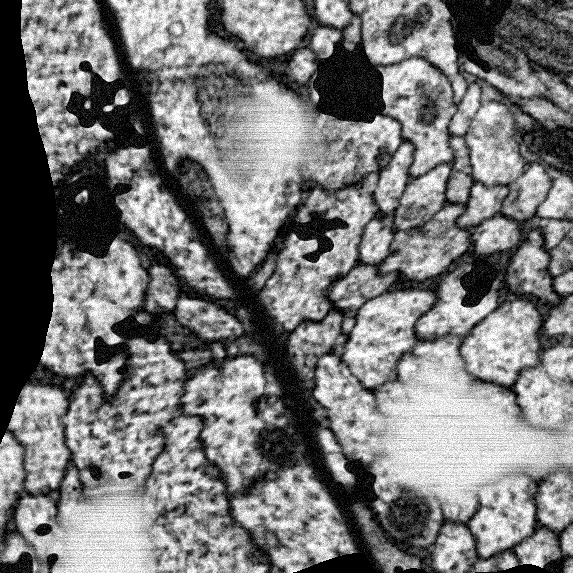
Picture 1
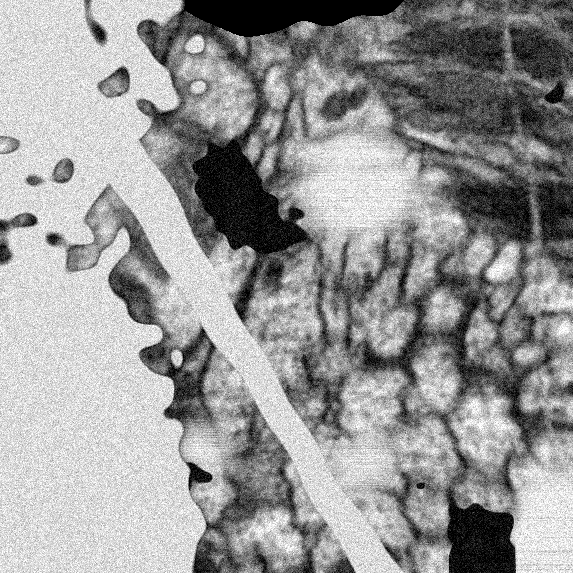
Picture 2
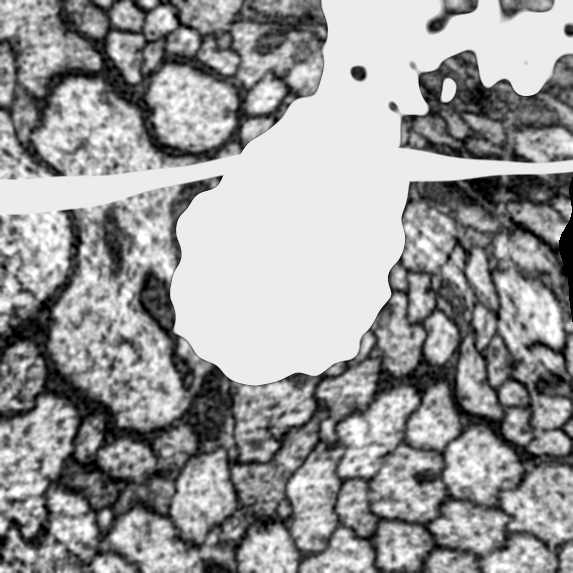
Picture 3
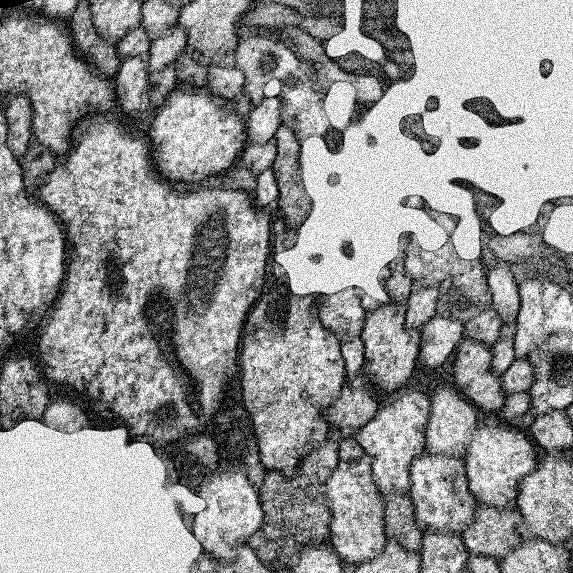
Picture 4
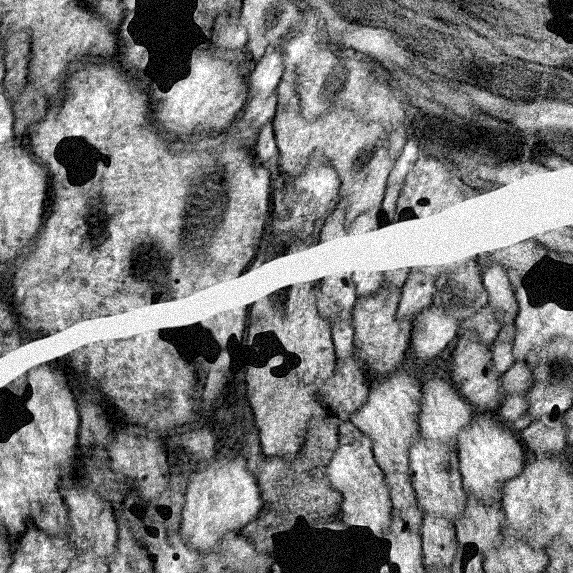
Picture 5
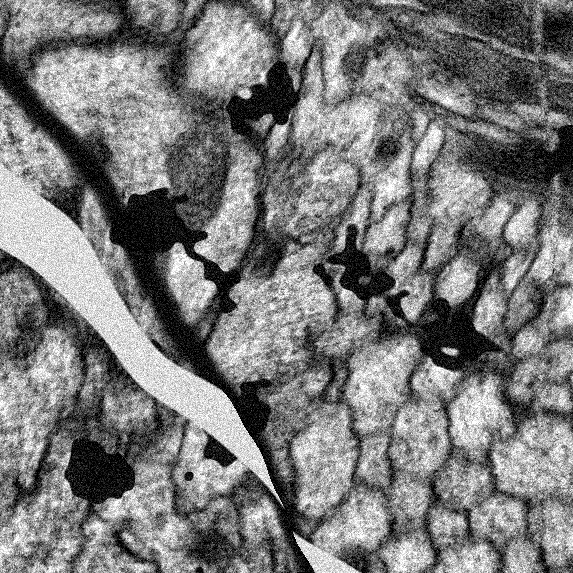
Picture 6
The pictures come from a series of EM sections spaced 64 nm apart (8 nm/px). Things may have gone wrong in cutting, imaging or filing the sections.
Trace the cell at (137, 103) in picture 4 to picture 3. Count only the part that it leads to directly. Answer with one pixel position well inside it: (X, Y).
(124, 50)

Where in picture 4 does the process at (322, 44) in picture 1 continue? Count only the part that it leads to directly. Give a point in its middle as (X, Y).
(259, 159)

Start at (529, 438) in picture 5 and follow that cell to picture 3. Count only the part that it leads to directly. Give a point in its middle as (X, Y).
(549, 443)

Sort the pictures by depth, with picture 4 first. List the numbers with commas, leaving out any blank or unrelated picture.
4, 5, 3, 6, 2, 1

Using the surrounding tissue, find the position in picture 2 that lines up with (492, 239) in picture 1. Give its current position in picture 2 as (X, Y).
(441, 306)

